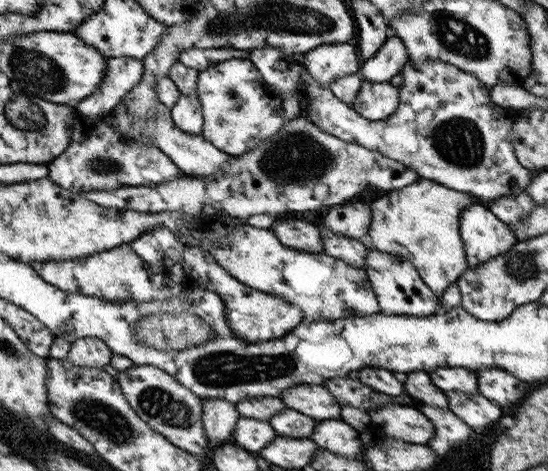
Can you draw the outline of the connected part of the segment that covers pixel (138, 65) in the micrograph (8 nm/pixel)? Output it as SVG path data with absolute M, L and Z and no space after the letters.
M135 58L107 59L99 86L75 104L75 108L85 116L108 117L114 106L140 81L143 70L142 62Z

